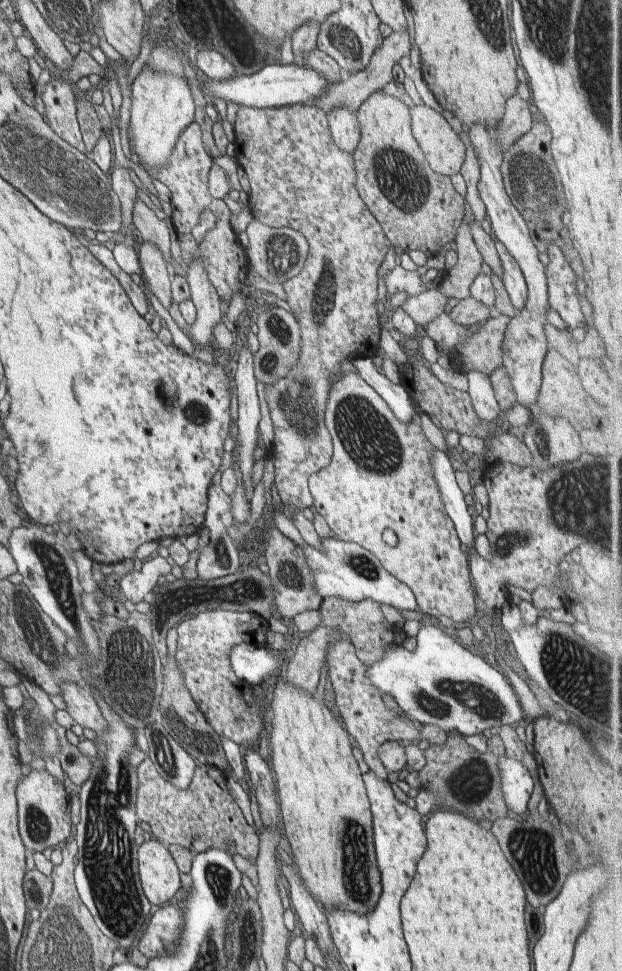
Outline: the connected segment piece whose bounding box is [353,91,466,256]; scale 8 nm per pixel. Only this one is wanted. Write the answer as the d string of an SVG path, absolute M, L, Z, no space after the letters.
M376 91L361 103L357 111L361 138L353 153L357 174L356 189L360 199L383 228L392 247L408 253L410 250L426 252L431 256L444 244L454 241L459 227L464 223L466 201L451 184L448 176L437 174L424 159L411 130L408 106L395 98Z

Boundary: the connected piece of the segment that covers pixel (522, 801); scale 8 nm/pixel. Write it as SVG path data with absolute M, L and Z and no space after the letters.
M507 754L498 757L497 770L507 808L524 816L534 786L530 772L518 760L508 757Z

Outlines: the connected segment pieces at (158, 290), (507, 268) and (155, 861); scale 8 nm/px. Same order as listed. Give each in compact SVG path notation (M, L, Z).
M138 242L136 246L139 264L144 276L145 289L156 296L162 308L169 310L171 306L171 276L168 275L166 259L157 250L155 245Z
M495 239L495 248L501 263L501 280L513 308L520 313L527 302L527 285L516 260L508 253L502 242Z
M148 840L137 848L137 864L147 900L159 907L173 902L182 885L169 848L158 840Z

